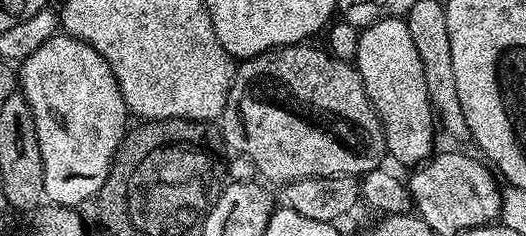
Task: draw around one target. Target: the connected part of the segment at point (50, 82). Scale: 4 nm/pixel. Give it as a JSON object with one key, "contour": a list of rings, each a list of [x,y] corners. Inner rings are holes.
{"contour":[[[56,35],[21,61],[16,81],[28,107],[32,107],[32,119],[40,139],[40,155],[44,159],[46,201],[58,207],[78,207],[89,197],[90,200],[97,198],[100,187],[104,187],[104,179],[108,179],[114,152],[122,144],[128,129],[128,110],[116,75],[112,75],[112,67],[108,67],[104,55],[80,39]]]}

